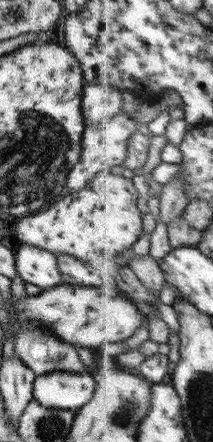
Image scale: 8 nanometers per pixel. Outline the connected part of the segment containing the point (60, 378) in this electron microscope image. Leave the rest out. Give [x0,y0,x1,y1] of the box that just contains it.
[32,369,95,411]

